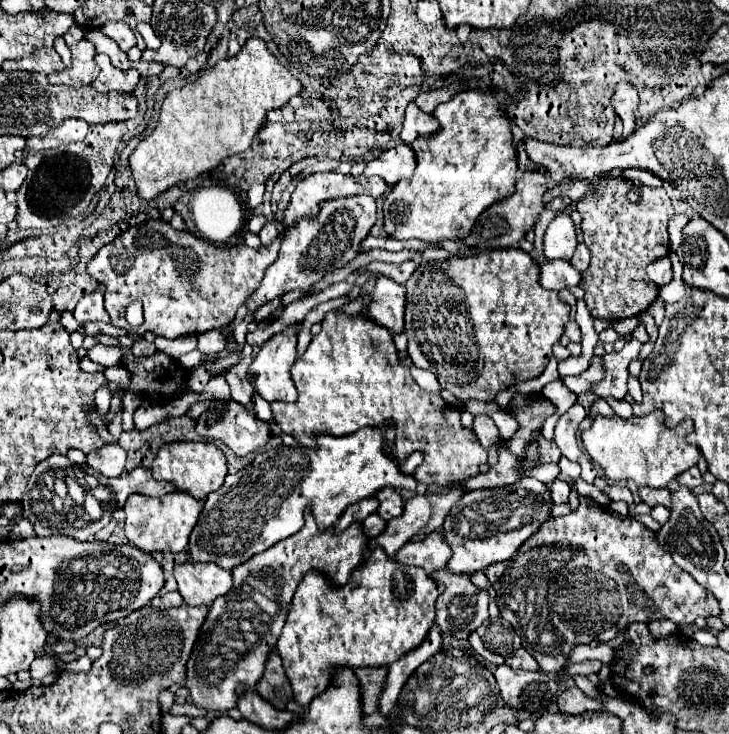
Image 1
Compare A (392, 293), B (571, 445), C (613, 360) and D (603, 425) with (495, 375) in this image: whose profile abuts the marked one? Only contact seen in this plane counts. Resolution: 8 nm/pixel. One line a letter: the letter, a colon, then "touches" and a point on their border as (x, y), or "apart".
A: touches (404, 308)
B: apart
C: apart
D: apart

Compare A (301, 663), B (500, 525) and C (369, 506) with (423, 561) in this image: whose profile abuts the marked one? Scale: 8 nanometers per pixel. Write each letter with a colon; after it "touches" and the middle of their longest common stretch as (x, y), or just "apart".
A: touches (411, 565)
B: touches (449, 545)
C: apart

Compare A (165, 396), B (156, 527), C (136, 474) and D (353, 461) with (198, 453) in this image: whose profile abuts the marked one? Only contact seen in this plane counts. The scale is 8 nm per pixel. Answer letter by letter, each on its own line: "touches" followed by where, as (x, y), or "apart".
A: apart
B: touches (190, 494)
C: touches (162, 479)
D: touches (218, 488)

